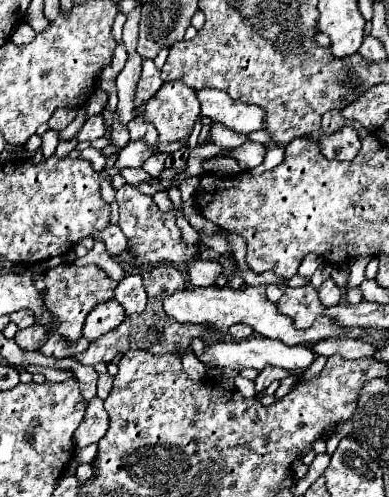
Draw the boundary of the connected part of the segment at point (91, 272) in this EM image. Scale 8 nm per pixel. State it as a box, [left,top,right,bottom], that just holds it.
[43,263,117,345]

